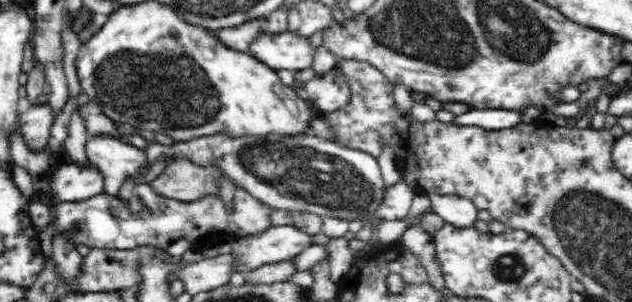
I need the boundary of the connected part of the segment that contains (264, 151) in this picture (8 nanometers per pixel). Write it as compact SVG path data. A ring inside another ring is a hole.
M218 133L170 145L149 142L145 151L148 164L122 183L116 194L119 199L128 200L136 186L134 180L147 174L150 166L162 156L168 156L171 160L187 158L200 166L211 164L225 172L237 186L244 187L262 203L270 205L272 210L308 211L321 217L333 216L350 222L375 213L385 197L380 166L374 156L306 133L283 137L278 133L241 137Z

